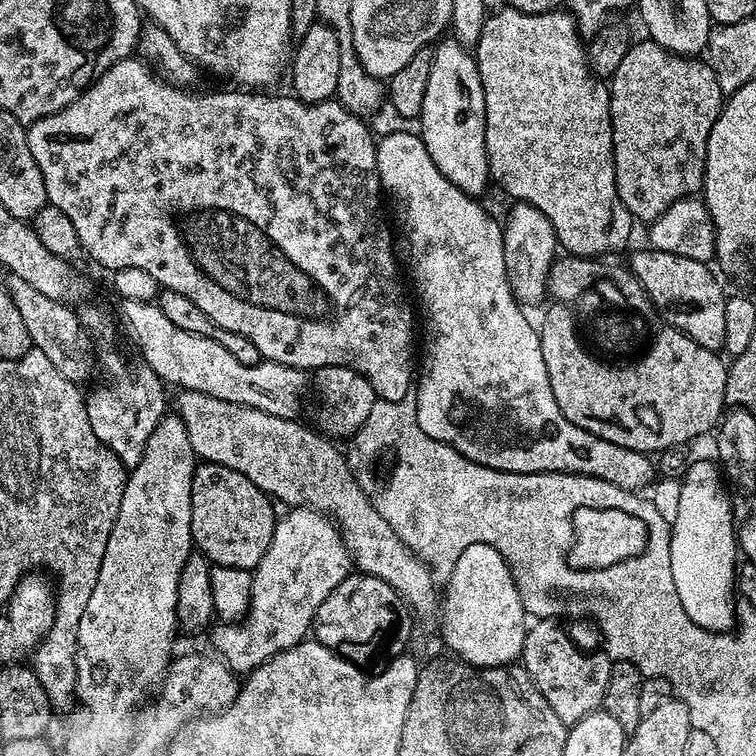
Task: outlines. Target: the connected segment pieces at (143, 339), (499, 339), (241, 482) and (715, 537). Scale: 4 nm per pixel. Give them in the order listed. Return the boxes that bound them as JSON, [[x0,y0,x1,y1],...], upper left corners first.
[[119,300,305,420],[376,131,654,493],[192,462,276,569],[670,459,740,632]]

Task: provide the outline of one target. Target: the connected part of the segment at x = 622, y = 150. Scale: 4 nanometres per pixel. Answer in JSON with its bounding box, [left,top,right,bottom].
[608,38,726,222]

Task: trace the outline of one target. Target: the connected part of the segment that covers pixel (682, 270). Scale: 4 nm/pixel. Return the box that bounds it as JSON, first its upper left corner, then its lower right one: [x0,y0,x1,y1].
[630,247,726,350]

